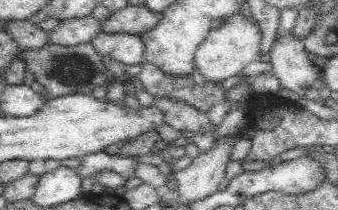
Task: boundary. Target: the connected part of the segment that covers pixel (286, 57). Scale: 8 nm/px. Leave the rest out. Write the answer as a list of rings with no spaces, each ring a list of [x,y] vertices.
[[[289,30],[279,38],[275,36],[269,50],[271,72],[278,78],[281,87],[304,95],[320,74],[304,44],[292,31]]]

